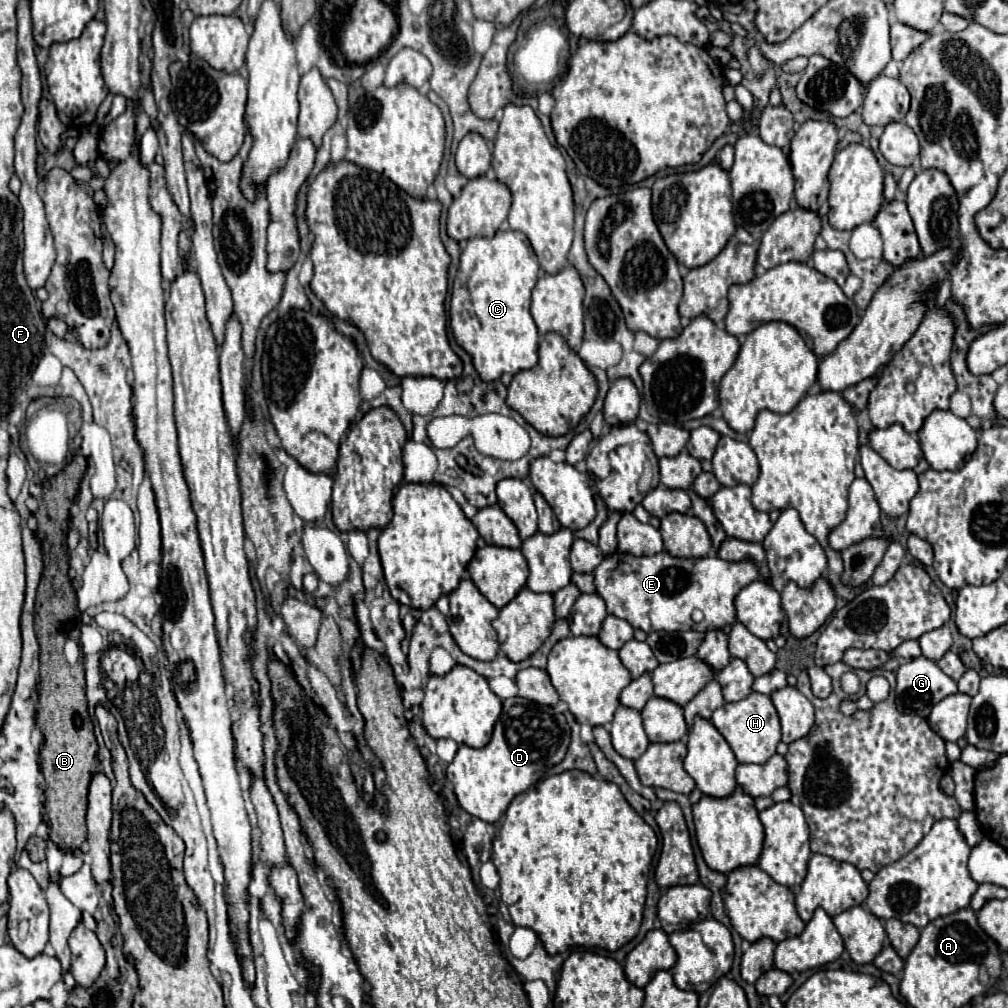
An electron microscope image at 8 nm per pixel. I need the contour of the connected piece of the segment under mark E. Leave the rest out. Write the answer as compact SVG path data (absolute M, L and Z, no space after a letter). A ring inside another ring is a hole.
M624 552L610 554L602 560L602 564L594 570L594 586L596 594L604 598L608 614L622 618L632 624L632 628L648 632L684 632L684 630L698 630L698 632L708 632L708 630L718 630L722 626L734 624L736 620L736 610L734 610L734 598L736 594L748 586L750 582L758 580L758 568L752 562L726 562L718 556L706 556L698 560L690 558L674 558L668 552L660 552L654 556L632 556ZM700 610L702 620L694 620L692 614Z

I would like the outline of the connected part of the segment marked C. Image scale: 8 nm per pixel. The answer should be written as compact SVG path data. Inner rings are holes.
M498 232L494 238L472 238L460 254L460 266L452 284L450 326L458 346L462 346L474 362L478 376L484 382L494 382L502 374L514 376L520 370L530 370L538 362L538 330L530 316L530 294L538 280L538 258L522 232ZM460 300L470 300L466 318L460 316Z

